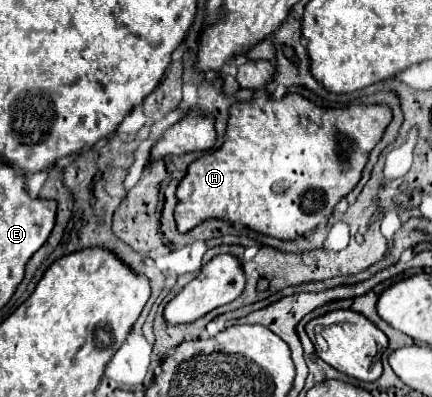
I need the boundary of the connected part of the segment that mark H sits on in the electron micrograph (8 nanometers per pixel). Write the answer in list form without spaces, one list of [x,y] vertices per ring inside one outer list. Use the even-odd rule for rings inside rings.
[[[262,89],[256,91],[252,101],[236,103],[230,109],[224,145],[218,151],[198,157],[188,167],[186,177],[180,181],[176,193],[178,205],[174,211],[178,231],[188,233],[208,219],[226,219],[282,241],[298,239],[328,219],[334,211],[334,205],[356,187],[368,153],[380,141],[390,119],[392,111],[386,105],[322,109],[296,93],[274,99]]]

